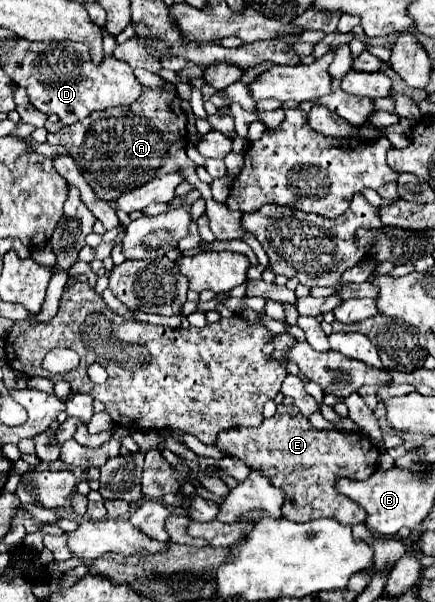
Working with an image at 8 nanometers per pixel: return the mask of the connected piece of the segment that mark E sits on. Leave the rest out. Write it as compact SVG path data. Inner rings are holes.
M279 405L277 413L271 419L265 419L259 427L237 427L231 431L223 431L217 437L215 443L219 449L229 453L235 459L245 461L251 469L259 469L265 477L269 477L269 483L285 491L285 505L283 505L283 517L295 523L313 521L319 517L333 517L343 525L357 525L365 523L365 511L363 507L355 505L347 496L339 493L335 484L341 477L347 479L369 479L377 471L377 459L379 451L373 445L373 441L365 433L343 433L335 429L315 429L307 417L299 413L295 405Z

